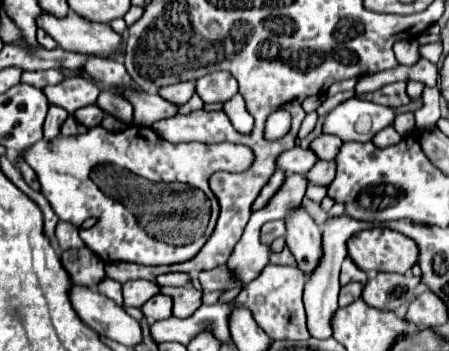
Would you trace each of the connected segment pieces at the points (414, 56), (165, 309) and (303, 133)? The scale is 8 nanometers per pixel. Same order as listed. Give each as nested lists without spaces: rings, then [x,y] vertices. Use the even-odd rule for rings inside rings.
[[[398,41],[398,45],[394,45],[394,53],[396,53],[396,61],[400,65],[416,65],[420,61],[420,51],[418,51],[418,41]]]
[[[154,295],[150,301],[146,301],[146,305],[142,307],[142,313],[148,321],[166,319],[172,315],[172,301],[166,295]]]
[[[316,111],[307,113],[297,135],[299,139],[305,138],[314,129],[317,119],[318,115]]]

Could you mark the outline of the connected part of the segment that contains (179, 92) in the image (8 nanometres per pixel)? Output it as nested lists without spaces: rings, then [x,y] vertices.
[[[178,83],[178,85],[168,85],[160,89],[160,95],[174,103],[174,105],[184,105],[190,101],[190,97],[194,95],[194,83]]]

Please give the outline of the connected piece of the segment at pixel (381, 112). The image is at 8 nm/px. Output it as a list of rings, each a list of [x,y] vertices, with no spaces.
[[[352,97],[328,113],[324,131],[342,137],[342,141],[370,141],[392,121],[394,113],[390,107]]]

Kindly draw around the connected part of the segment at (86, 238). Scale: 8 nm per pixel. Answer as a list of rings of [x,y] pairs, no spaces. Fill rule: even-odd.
[[[96,125],[88,129],[86,133],[62,137],[58,135],[52,141],[38,141],[22,151],[24,161],[34,169],[40,191],[50,201],[54,213],[58,213],[58,219],[68,221],[78,227],[80,239],[104,261],[104,263],[116,263],[116,261],[133,262],[140,265],[170,265],[170,263],[182,263],[192,259],[206,239],[210,237],[210,229],[206,227],[204,235],[198,237],[190,245],[172,247],[164,241],[158,241],[150,237],[136,217],[116,199],[116,193],[124,193],[124,189],[116,189],[116,183],[110,185],[114,175],[118,173],[118,167],[126,167],[138,177],[144,177],[148,181],[178,181],[186,183],[190,187],[206,187],[208,177],[216,171],[210,169],[212,157],[218,155],[218,171],[228,173],[242,173],[254,163],[254,153],[246,145],[236,143],[170,143],[150,127],[126,127],[124,131],[112,133],[106,131],[102,125]],[[106,175],[110,177],[110,183],[106,183]],[[88,217],[96,217],[98,223],[90,229],[82,229],[82,223]]]

